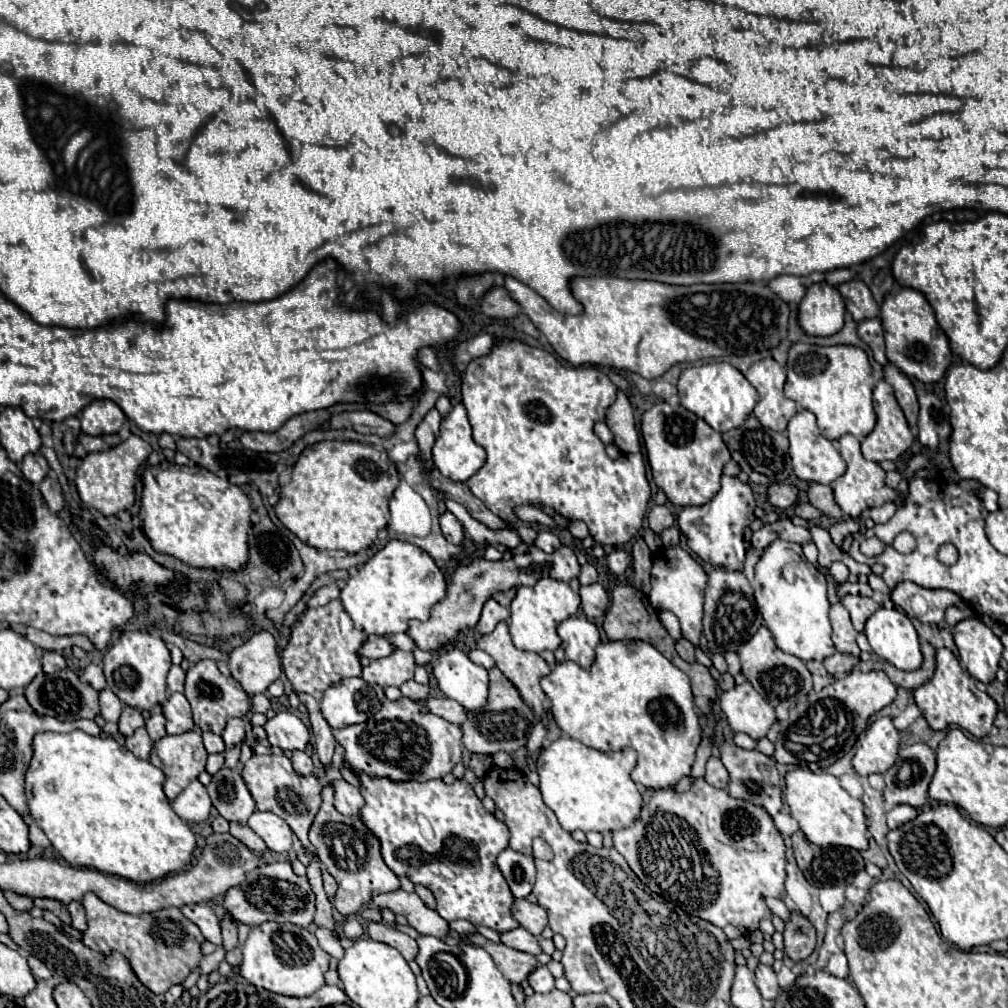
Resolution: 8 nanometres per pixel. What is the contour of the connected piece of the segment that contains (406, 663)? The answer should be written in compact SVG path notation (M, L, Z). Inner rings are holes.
M395 648L391 656L373 660L367 668L363 668L363 680L379 686L401 686L411 680L415 674L415 656L413 652L405 652Z

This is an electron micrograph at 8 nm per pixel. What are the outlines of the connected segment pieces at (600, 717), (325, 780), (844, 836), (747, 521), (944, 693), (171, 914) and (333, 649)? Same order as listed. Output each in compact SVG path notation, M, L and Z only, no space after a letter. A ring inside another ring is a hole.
M641 640L599 644L597 658L589 670L583 670L575 662L565 660L563 664L557 664L553 672L541 680L541 688L551 700L551 712L557 726L565 734L599 752L617 752L625 748L633 748L637 752L637 766L631 772L633 782L639 782L645 788L663 790L673 788L683 776L689 776L691 764L695 760L695 750L701 742L701 722L695 712L689 676L681 672L677 666L673 666L655 646ZM661 698L671 698L679 708L681 718L673 718L669 716L669 712L659 710L655 702ZM657 720L675 720L675 722L669 722L663 728L659 726Z
M337 744L337 752L335 752L335 760L333 760L333 766L323 774L323 776L315 776L315 774L309 774L309 776L299 776L293 766L291 766L291 760L285 756L285 754L267 754L267 756L259 756L259 754L253 754L245 764L243 764L243 770L241 770L241 776L255 800L255 806L257 810L261 812L273 812L277 816L281 816L289 826L291 830L295 832L295 836L303 842L303 846L311 848L313 846L309 844L307 840L307 832L309 832L309 826L319 810L319 798L321 798L321 792L323 788L341 778L339 774L339 766L341 766L341 758L343 758L343 746Z
M795 768L785 776L785 802L791 808L791 816L799 822L799 828L817 846L847 846L855 850L867 850L867 826L863 814L863 802L849 796L839 780L831 774L815 774L809 768Z
M721 476L721 490L717 496L703 506L687 506L677 516L681 534L687 538L687 546L701 560L711 566L727 568L729 572L743 570L745 552L751 548L751 522L755 520L755 498L749 484L735 476Z
M947 648L937 650L935 662L937 662L937 668L935 668L933 678L913 692L915 704L921 708L929 726L933 730L947 730L951 726L957 726L971 732L975 738L987 736L997 716L995 700L987 692L981 692L975 686L975 682L959 666L959 660Z
M87 894L81 904L85 906L89 922L89 928L83 932L83 942L103 954L111 950L121 952L129 960L137 978L155 994L163 994L171 984L183 982L187 974L199 964L199 946L203 942L203 934L189 918L183 916L179 908L133 916L105 904L95 894Z
M331 600L325 606L305 610L301 620L291 628L291 640L283 650L283 670L295 692L307 692L315 700L321 700L329 686L349 676L361 676L357 650L363 642L363 632L351 624L351 618L343 612L339 600Z

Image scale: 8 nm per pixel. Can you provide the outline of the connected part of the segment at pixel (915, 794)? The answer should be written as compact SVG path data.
M923 742L903 744L899 758L885 776L885 802L889 806L909 804L921 808L927 802L927 788L935 774L935 750Z

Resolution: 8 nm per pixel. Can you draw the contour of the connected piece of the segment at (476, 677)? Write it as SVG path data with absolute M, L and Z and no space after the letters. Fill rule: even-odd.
M453 648L439 656L433 676L447 698L463 704L467 710L477 712L487 704L489 672L483 666L473 664L465 652Z

